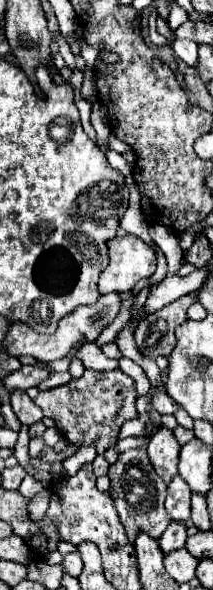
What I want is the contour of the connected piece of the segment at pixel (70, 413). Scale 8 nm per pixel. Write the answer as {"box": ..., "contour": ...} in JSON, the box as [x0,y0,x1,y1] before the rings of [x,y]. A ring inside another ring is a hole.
{"box":[34,369,136,463],"contour":[[[86,369],[80,379],[72,379],[68,385],[40,391],[38,397],[34,399],[34,403],[44,411],[44,415],[56,421],[56,427],[66,441],[90,445],[98,437],[98,453],[108,457],[110,463],[114,463],[118,457],[118,453],[112,447],[116,443],[122,423],[136,417],[136,411],[132,411],[134,401],[136,401],[134,379],[124,375],[120,369],[112,371]]]}

